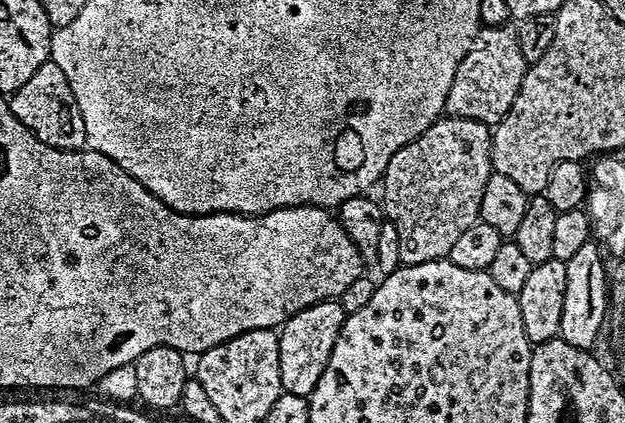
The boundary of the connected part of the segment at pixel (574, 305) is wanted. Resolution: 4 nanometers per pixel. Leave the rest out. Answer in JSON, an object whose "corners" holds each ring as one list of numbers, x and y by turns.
{"corners":[[594,240,585,243,585,247,577,250,577,255,567,262,567,282,565,283,565,308,561,311,561,327,559,336,568,341,573,347,594,350,595,340,600,331,605,327,603,321,607,317,609,308,608,284,609,269,603,266,605,253,595,246]]}

